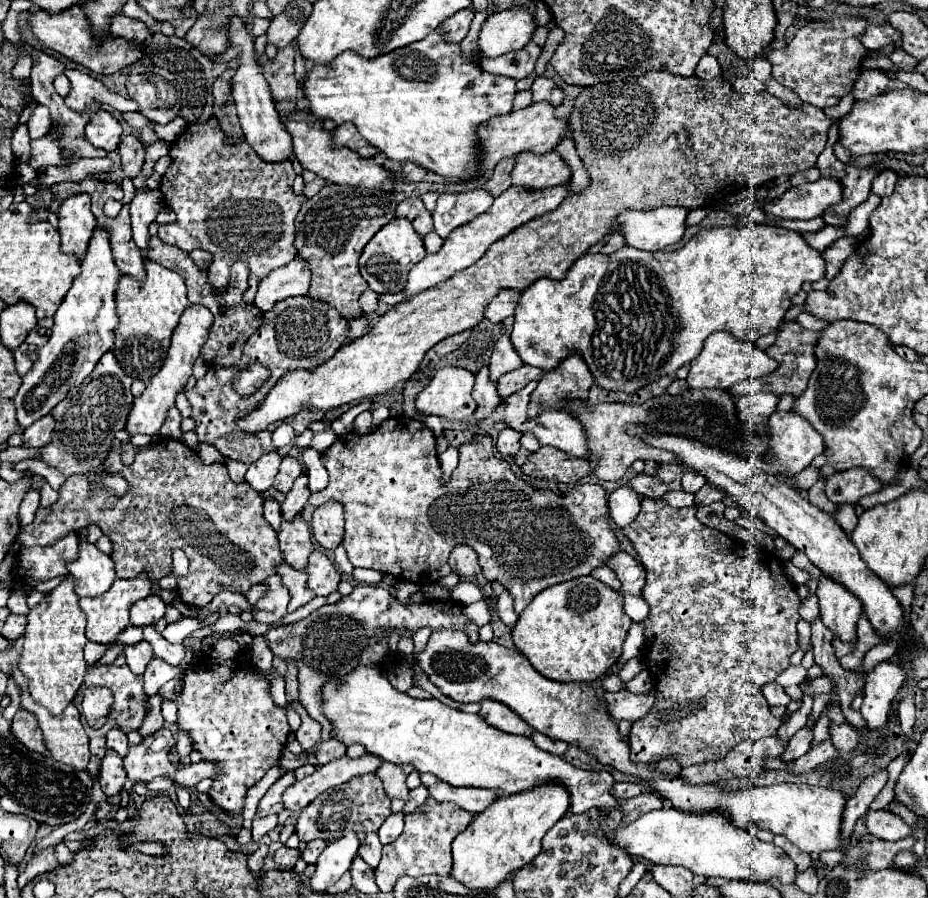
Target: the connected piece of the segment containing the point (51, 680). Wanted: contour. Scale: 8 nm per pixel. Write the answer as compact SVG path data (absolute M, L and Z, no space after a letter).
M66 577L46 601L42 601L36 609L28 613L28 625L24 633L24 649L20 653L18 667L28 679L28 693L30 697L46 707L52 715L60 715L68 703L74 701L88 663L84 661L84 635L86 623L84 613L78 605L78 595L72 591L72 577Z

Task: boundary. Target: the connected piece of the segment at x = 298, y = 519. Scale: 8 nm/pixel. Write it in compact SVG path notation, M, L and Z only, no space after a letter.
M296 515L292 521L282 519L278 541L286 563L294 569L304 569L308 563L308 555L312 553L312 541L310 527L302 515Z

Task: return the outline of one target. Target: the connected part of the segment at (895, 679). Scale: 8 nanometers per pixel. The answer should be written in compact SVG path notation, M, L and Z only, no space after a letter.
M892 661L880 663L874 671L868 673L864 685L864 703L862 703L862 717L866 719L870 729L882 727L888 719L890 703L896 699L896 691L904 683L904 671L896 667Z

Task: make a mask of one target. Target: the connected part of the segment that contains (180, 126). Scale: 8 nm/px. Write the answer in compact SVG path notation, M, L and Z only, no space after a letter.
M176 117L174 121L170 121L170 123L166 123L166 125L158 125L154 131L160 135L160 139L162 139L162 141L172 143L172 141L176 141L176 139L180 137L180 133L184 131L184 127L186 127L184 119Z

